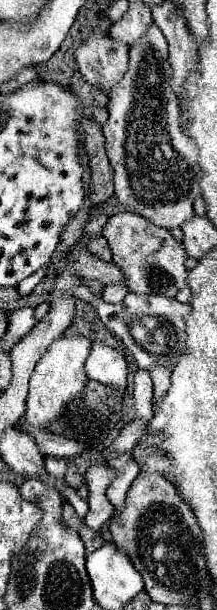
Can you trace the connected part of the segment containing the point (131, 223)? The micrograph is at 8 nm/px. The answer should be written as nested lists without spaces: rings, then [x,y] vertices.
[[[119,212],[107,220],[101,234],[107,238],[109,248],[113,252],[113,262],[123,270],[131,292],[137,292],[137,294],[157,292],[157,294],[165,294],[165,296],[173,298],[177,294],[177,290],[185,284],[187,270],[185,270],[183,262],[185,262],[187,254],[185,254],[183,244],[179,240],[175,240],[169,234],[169,230],[153,226],[139,214]]]

